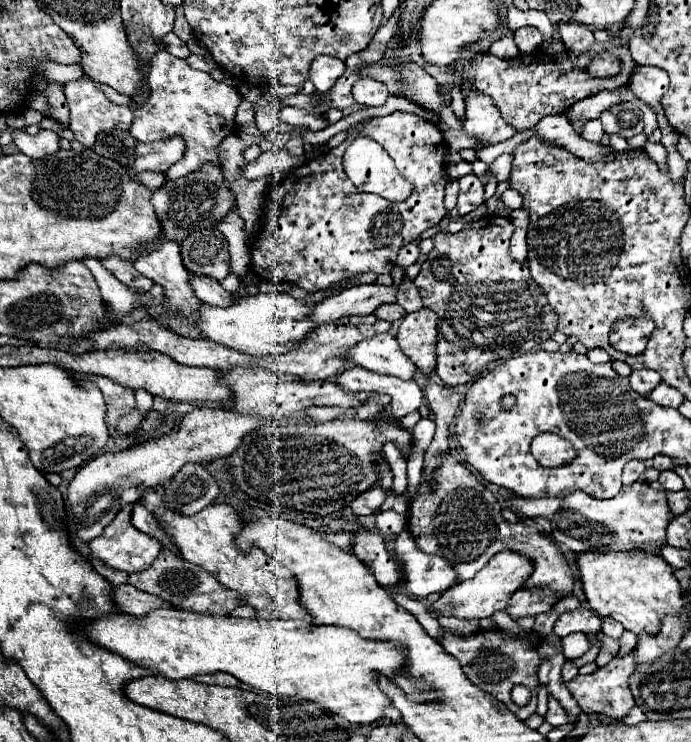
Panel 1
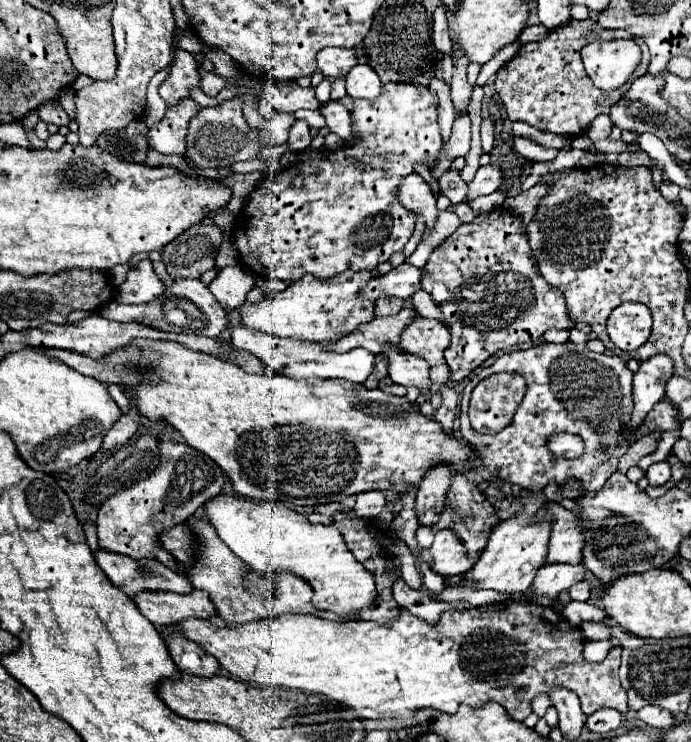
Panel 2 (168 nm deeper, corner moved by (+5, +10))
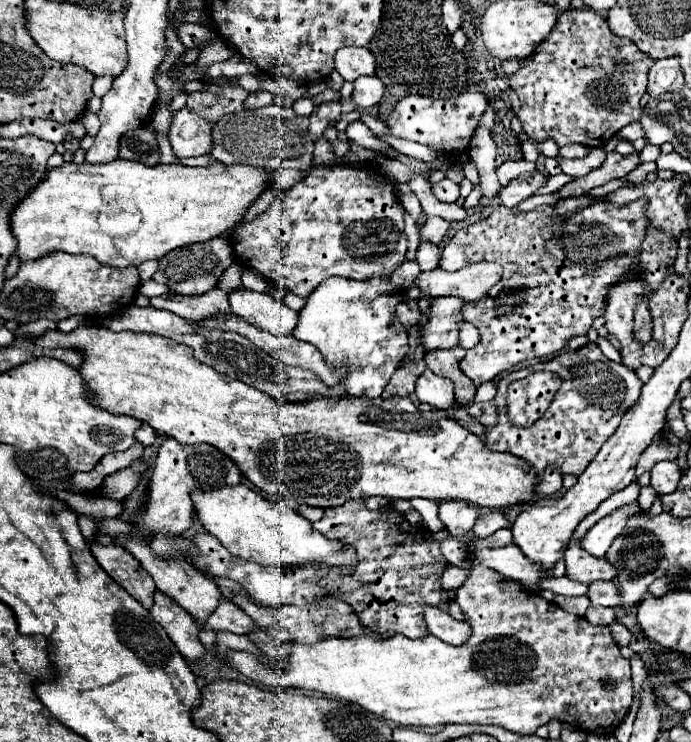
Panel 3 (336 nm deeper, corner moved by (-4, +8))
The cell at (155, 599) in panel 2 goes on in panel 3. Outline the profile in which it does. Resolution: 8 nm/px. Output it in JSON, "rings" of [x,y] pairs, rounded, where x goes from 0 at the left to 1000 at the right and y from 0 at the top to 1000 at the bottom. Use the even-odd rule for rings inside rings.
{"rings":[[[323,807],[317,813],[317,818],[300,834],[300,840],[294,842],[294,848],[331,850],[331,853],[340,853],[340,856],[360,856],[363,850],[369,850],[369,840],[340,813]]]}

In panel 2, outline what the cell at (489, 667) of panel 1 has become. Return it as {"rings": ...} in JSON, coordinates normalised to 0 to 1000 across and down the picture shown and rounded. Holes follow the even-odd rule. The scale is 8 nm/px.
{"rings":[[[726,810],[726,813],[706,813],[706,815],[695,815],[695,818],[686,818],[680,813],[663,813],[663,815],[651,815],[648,823],[640,826],[637,837],[631,842],[622,842],[616,840],[614,834],[596,829],[593,823],[588,821],[579,821],[576,832],[562,837],[562,840],[544,840],[544,837],[478,837],[478,834],[463,834],[457,829],[402,829],[402,832],[394,832],[394,834],[379,834],[379,837],[362,837],[362,840],[353,840],[353,842],[342,842],[342,845],[313,845],[304,834],[284,834],[284,832],[272,832],[272,834],[263,834],[258,840],[249,842],[252,850],[263,853],[263,858],[269,858],[272,864],[281,864],[284,869],[292,869],[292,875],[304,883],[310,883],[318,896],[339,912],[356,918],[356,920],[373,920],[375,925],[381,926],[405,926],[412,929],[434,929],[434,931],[443,931],[443,934],[457,934],[457,937],[472,937],[475,942],[480,945],[489,945],[512,958],[518,958],[524,964],[524,969],[562,969],[562,966],[582,966],[582,969],[590,969],[596,966],[605,956],[611,953],[625,953],[625,956],[637,956],[643,961],[660,961],[663,958],[663,950],[666,947],[674,947],[680,953],[698,953],[703,945],[718,945],[724,947],[744,969],[755,972],[758,966],[764,966],[770,961],[770,942],[779,937],[779,934],[790,934],[799,923],[810,923],[810,926],[822,926],[825,931],[831,931],[836,939],[839,939],[839,947],[842,947],[842,958],[848,964],[857,964],[860,958],[871,956],[871,953],[889,953],[894,956],[897,961],[906,961],[909,958],[909,945],[906,945],[906,931],[903,926],[897,923],[897,915],[894,915],[894,899],[899,895],[900,872],[890,872],[884,875],[877,884],[876,889],[870,894],[851,894],[845,891],[842,885],[842,867],[845,867],[845,858],[839,853],[839,848],[834,842],[822,842],[822,837],[808,826],[802,823],[799,818],[790,818],[784,821],[781,815],[770,815],[770,813],[744,813],[744,810]],[[750,926],[758,926],[761,929],[761,937],[755,945],[747,942],[747,929]]]}

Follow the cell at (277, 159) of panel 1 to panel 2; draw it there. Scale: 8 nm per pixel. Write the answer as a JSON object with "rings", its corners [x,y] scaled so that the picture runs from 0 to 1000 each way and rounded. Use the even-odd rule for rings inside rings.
{"rings":[[[399,152],[385,174],[379,174],[379,185],[376,185],[376,193],[382,198],[397,198],[397,195],[411,195],[417,190],[417,174],[423,171],[425,166],[425,155],[423,152]]]}

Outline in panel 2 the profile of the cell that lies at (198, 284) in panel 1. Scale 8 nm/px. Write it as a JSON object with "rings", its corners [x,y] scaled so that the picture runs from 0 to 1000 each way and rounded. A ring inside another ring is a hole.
{"rings":[[[336,357],[324,360],[301,384],[301,389],[327,419],[336,419],[344,416],[350,403],[356,403],[356,395],[368,387],[368,381],[370,373],[362,363],[356,363],[353,357]]]}

